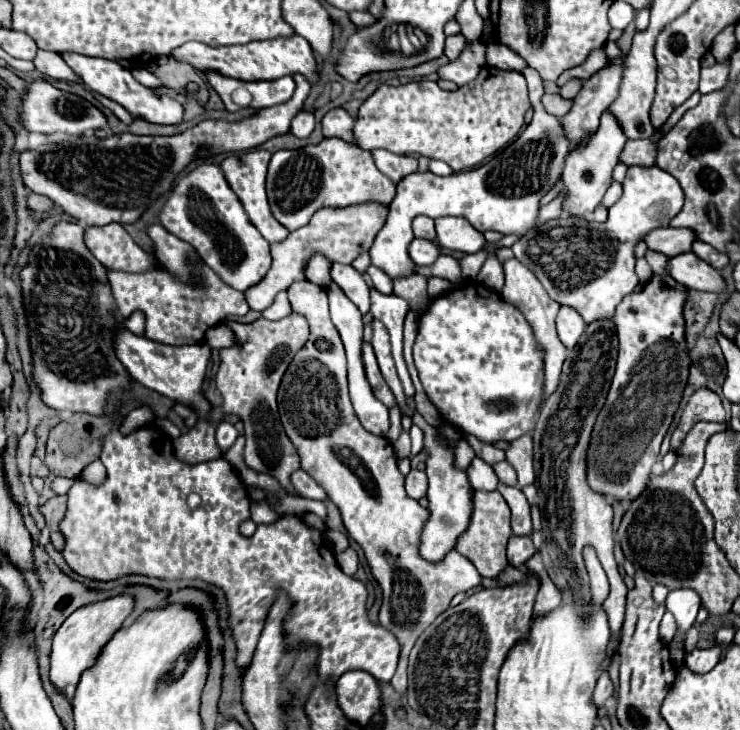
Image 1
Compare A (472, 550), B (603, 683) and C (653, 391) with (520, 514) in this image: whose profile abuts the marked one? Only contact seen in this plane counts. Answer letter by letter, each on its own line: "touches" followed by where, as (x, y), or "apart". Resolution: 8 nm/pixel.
A: touches (508, 507)
B: apart
C: apart

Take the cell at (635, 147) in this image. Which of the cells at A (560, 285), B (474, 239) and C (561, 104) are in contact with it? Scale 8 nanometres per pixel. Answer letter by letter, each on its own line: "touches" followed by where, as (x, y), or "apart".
A: touches (642, 166)
B: apart
C: apart

